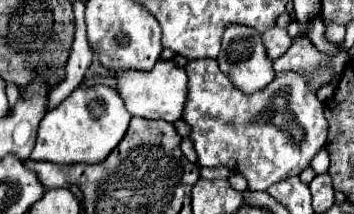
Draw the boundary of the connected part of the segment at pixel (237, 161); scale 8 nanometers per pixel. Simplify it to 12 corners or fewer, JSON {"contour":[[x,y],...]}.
{"contour":[[215,59],[185,69],[201,167],[249,191],[309,167],[323,103],[299,73],[233,89]]}

